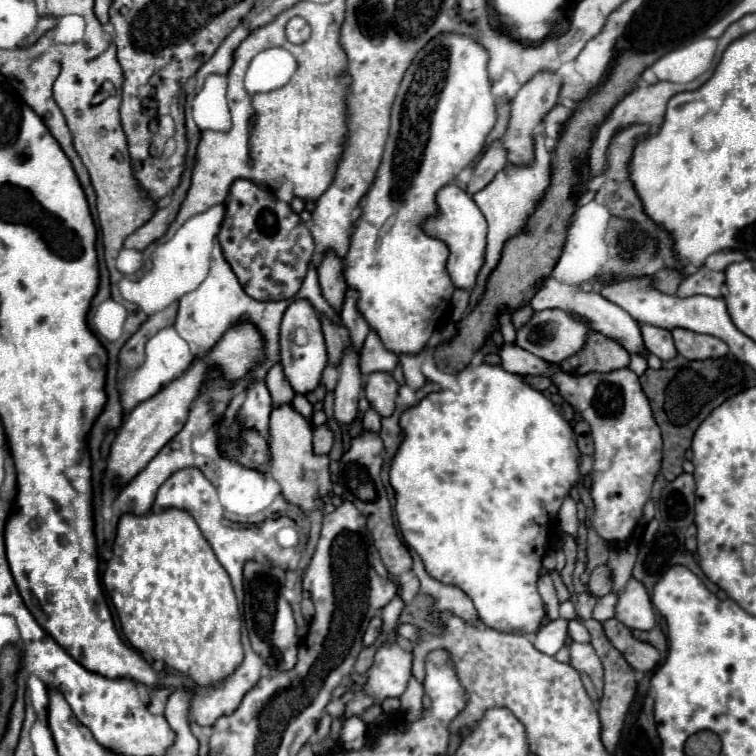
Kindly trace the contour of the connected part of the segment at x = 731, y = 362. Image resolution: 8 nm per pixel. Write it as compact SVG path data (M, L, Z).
M724 356L718 360L700 360L700 362L688 362L684 368L674 370L652 370L648 368L644 376L640 376L642 390L650 398L650 406L654 412L654 418L658 426L662 428L664 438L664 462L662 462L662 474L670 482L678 478L682 470L682 462L686 456L686 450L692 444L692 436L696 428L702 424L702 420L718 408L724 400L730 396L736 396L744 388L748 388L750 382L750 368L740 364L732 356Z

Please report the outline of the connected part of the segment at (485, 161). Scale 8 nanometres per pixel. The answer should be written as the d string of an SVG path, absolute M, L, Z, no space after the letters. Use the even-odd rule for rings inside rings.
M494 142L494 144L486 150L486 154L482 156L482 160L476 164L474 174L472 174L472 180L470 180L470 184L468 184L468 192L470 192L470 194L476 194L476 192L480 192L482 188L486 188L486 186L494 180L494 176L496 176L506 164L508 164L508 160L506 160L506 150L502 148L500 142Z

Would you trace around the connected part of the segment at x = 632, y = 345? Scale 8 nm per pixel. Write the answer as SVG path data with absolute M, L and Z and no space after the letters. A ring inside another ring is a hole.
M548 278L542 288L536 292L536 296L532 298L530 306L538 312L538 310L546 310L546 308L562 308L562 310L568 310L568 312L576 312L578 316L582 316L584 320L588 320L588 326L602 332L604 336L616 340L618 344L622 344L630 354L640 354L640 356L646 356L646 346L644 346L644 340L642 340L642 332L638 328L638 322L628 314L624 312L622 308L618 308L616 304L612 304L610 300L606 300L604 296L600 294L594 294L594 292L586 292L582 290L580 286L566 286L566 284L560 284L556 282L554 278Z

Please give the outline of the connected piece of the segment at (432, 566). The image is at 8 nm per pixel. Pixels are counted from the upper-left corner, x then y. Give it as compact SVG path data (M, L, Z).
M478 364L468 366L458 374L458 388L456 390L440 390L428 394L422 402L408 408L402 418L400 426L404 430L402 446L392 462L390 468L390 484L396 492L396 518L400 524L400 532L408 546L412 546L418 556L422 558L428 574L444 584L454 584L462 588L474 602L480 620L490 628L500 628L502 624L508 624L514 632L522 634L534 634L540 628L540 620L546 616L544 602L536 590L538 580L538 568L542 564L544 554L550 550L550 532L552 524L556 520L556 514L560 510L562 500L568 496L570 488L578 480L578 458L580 450L574 440L574 432L570 424L564 420L564 416L554 408L554 404L538 390L530 388L520 376L506 372L502 366L490 366L490 364Z

